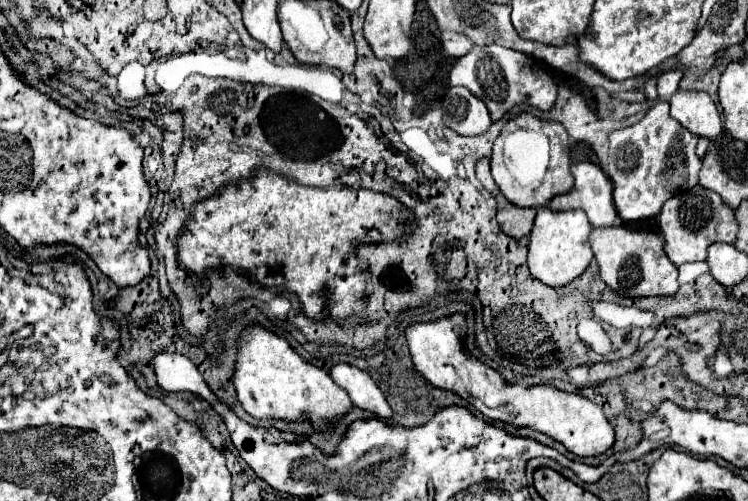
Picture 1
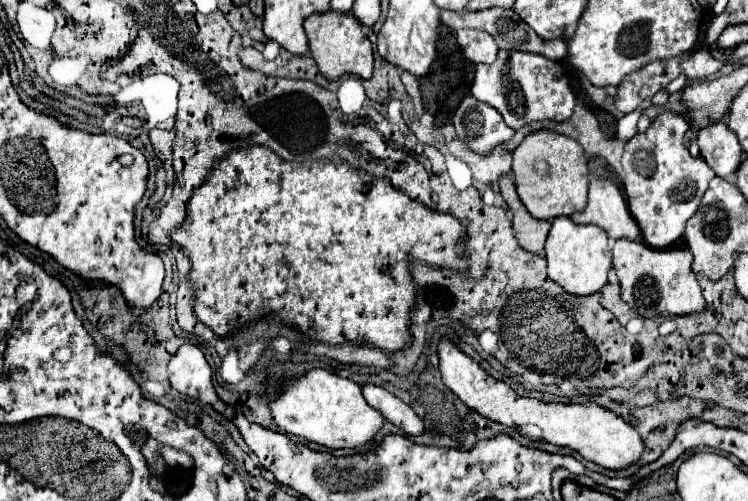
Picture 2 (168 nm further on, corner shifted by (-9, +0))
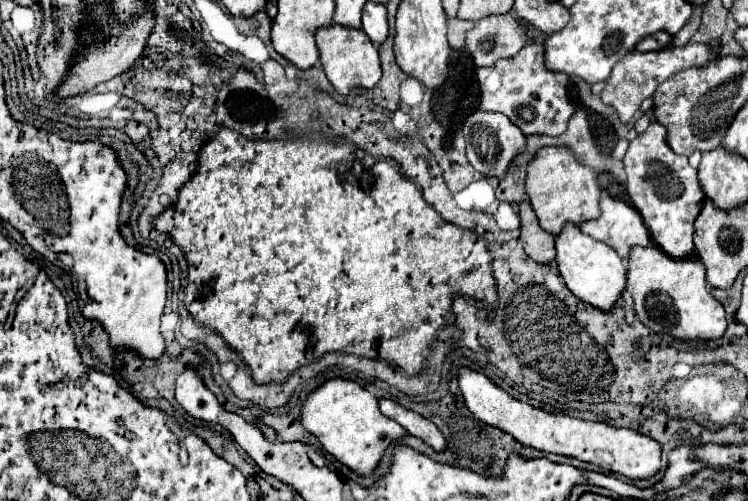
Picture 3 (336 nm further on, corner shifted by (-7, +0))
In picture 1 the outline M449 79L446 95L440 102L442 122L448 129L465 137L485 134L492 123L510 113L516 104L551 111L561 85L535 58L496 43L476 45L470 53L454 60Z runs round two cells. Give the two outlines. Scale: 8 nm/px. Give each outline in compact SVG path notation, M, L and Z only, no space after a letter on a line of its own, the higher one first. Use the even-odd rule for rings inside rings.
M496 43L476 45L470 53L454 60L449 79L450 87L460 86L469 90L487 106L492 123L510 113L516 104L528 104L543 112L551 111L561 85L535 58Z
M447 86L446 95L440 104L445 127L461 136L485 134L492 125L487 106L460 86Z

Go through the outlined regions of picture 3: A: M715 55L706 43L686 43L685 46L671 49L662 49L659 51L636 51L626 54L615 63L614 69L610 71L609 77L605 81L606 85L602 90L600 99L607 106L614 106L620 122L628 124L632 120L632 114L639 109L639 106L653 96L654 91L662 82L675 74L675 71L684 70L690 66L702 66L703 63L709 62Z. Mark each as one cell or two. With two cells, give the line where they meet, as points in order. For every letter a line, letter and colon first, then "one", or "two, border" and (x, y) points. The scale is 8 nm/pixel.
A: one

